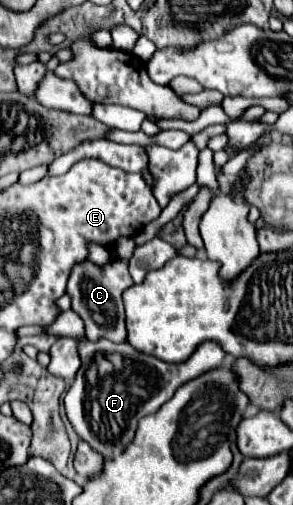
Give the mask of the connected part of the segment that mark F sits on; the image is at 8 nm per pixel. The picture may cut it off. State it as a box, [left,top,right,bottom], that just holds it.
[45,310,225,458]

